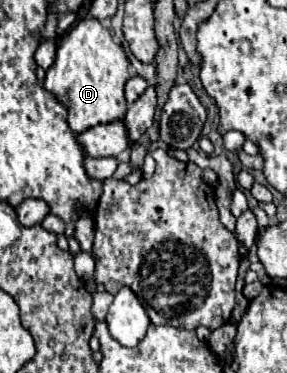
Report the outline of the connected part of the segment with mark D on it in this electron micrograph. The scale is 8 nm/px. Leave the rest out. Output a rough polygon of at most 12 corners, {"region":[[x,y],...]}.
{"region":[[98,19],[60,41],[44,89],[70,129],[124,119],[130,61]]}

